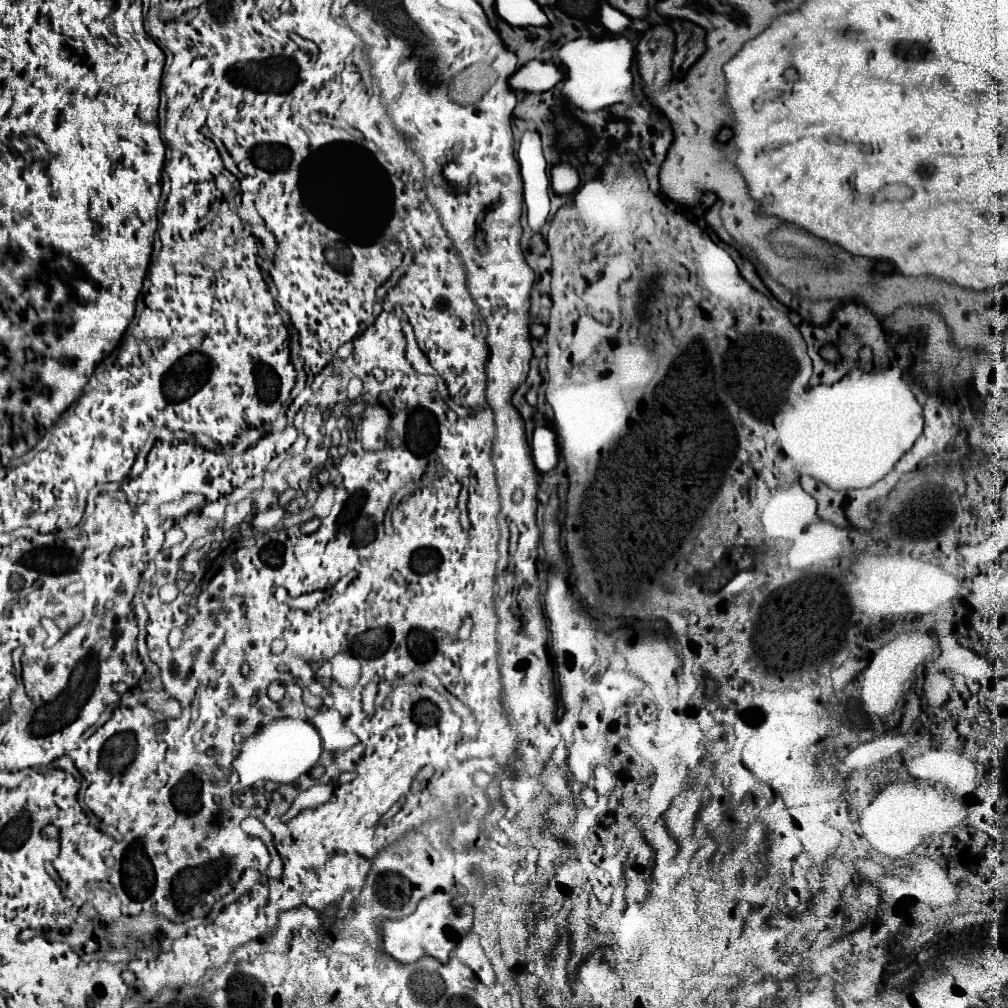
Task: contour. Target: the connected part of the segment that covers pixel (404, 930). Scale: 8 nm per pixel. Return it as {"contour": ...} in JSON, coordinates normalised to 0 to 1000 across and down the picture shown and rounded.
{"contour":[[[435,884],[419,892],[409,908],[401,912],[381,912],[377,918],[379,918],[377,928],[381,934],[379,938],[381,945],[393,951],[395,955],[411,955],[419,947],[431,949],[437,955],[444,955],[444,945],[448,943],[448,939],[456,934],[456,930],[460,930],[466,924],[468,902],[460,900],[460,906],[454,908],[452,902],[448,900],[448,888]]]}

